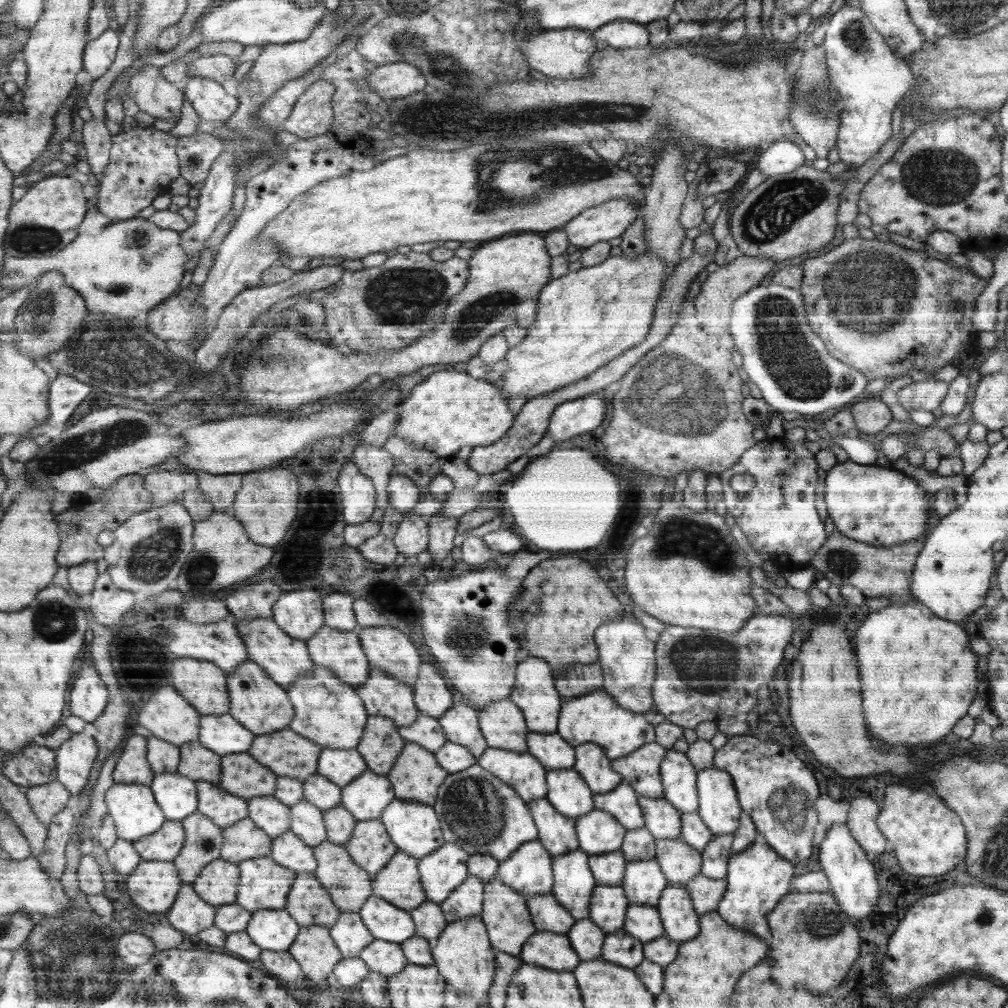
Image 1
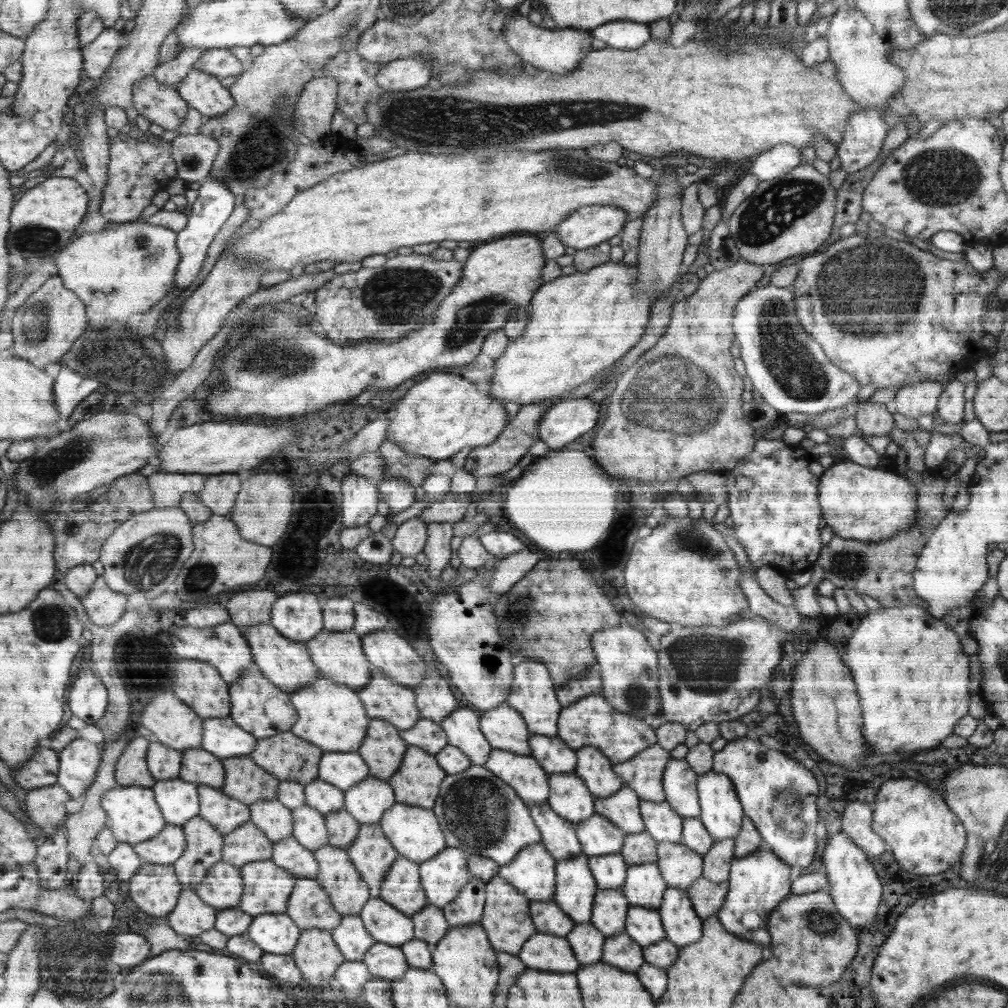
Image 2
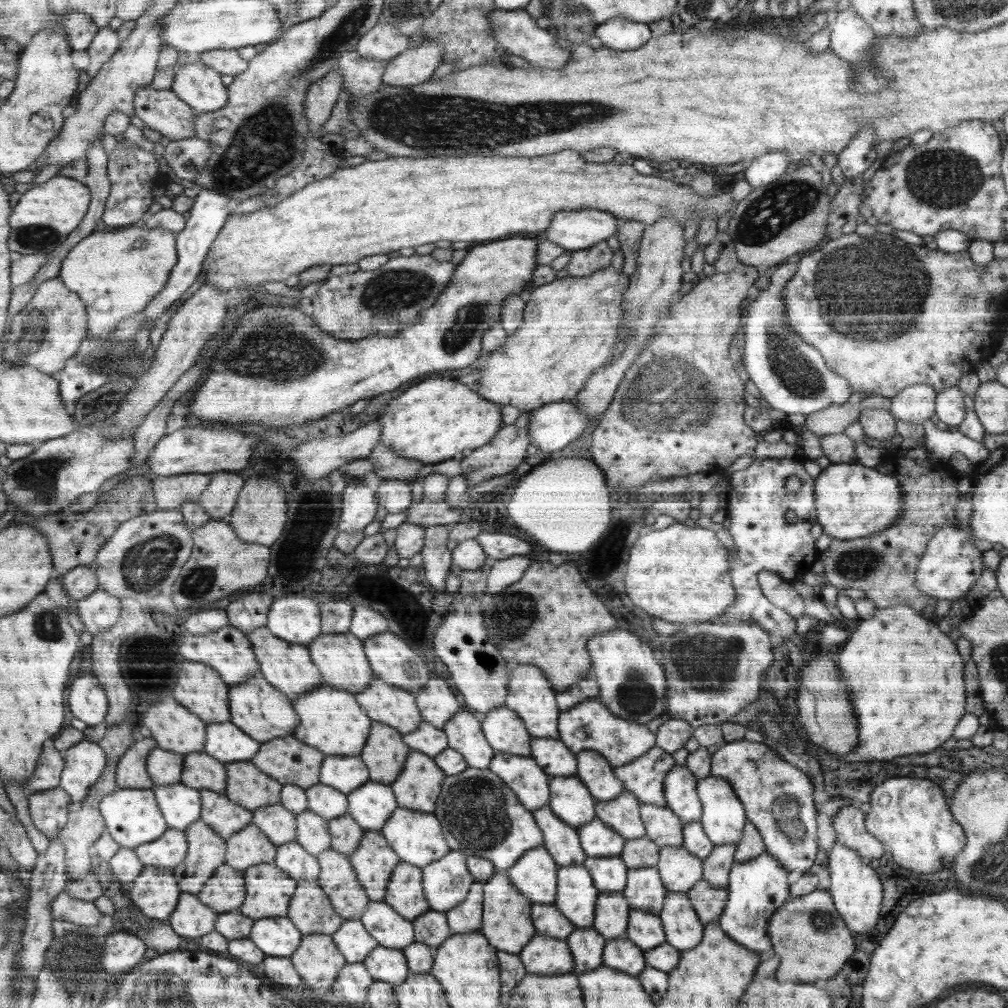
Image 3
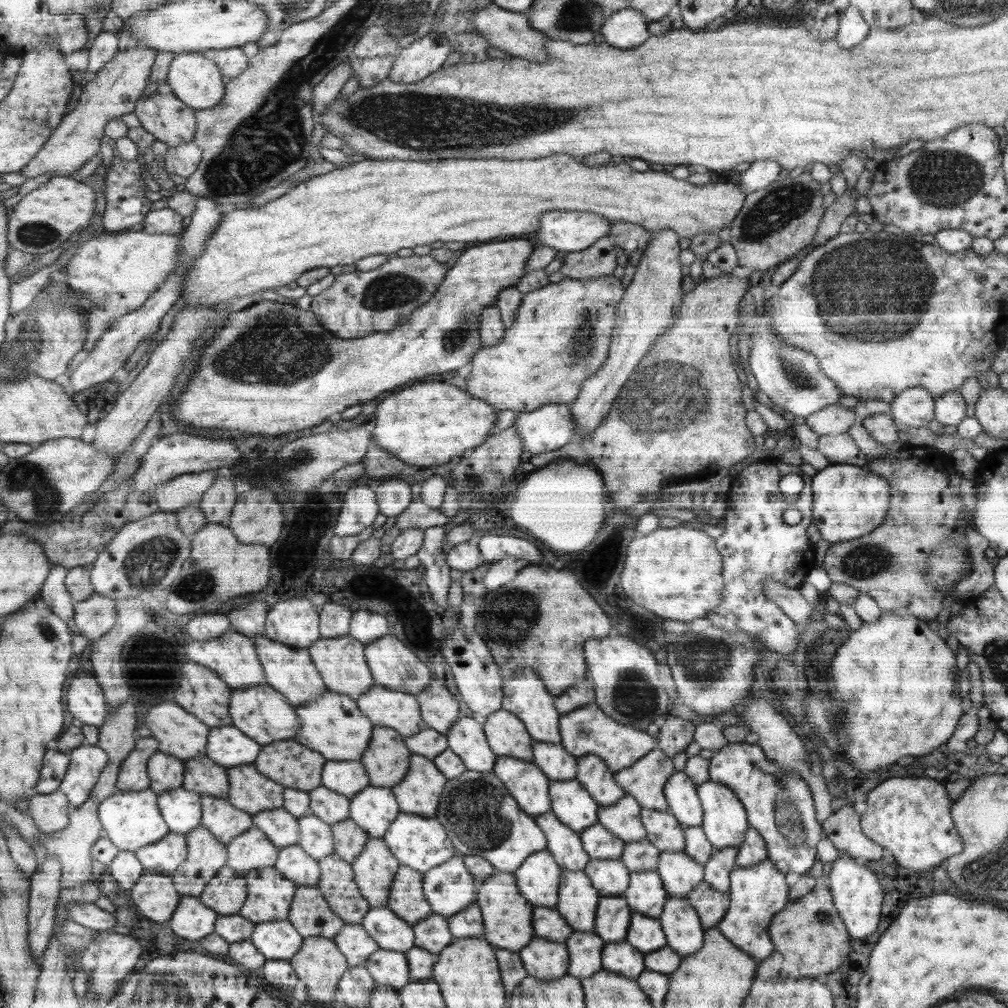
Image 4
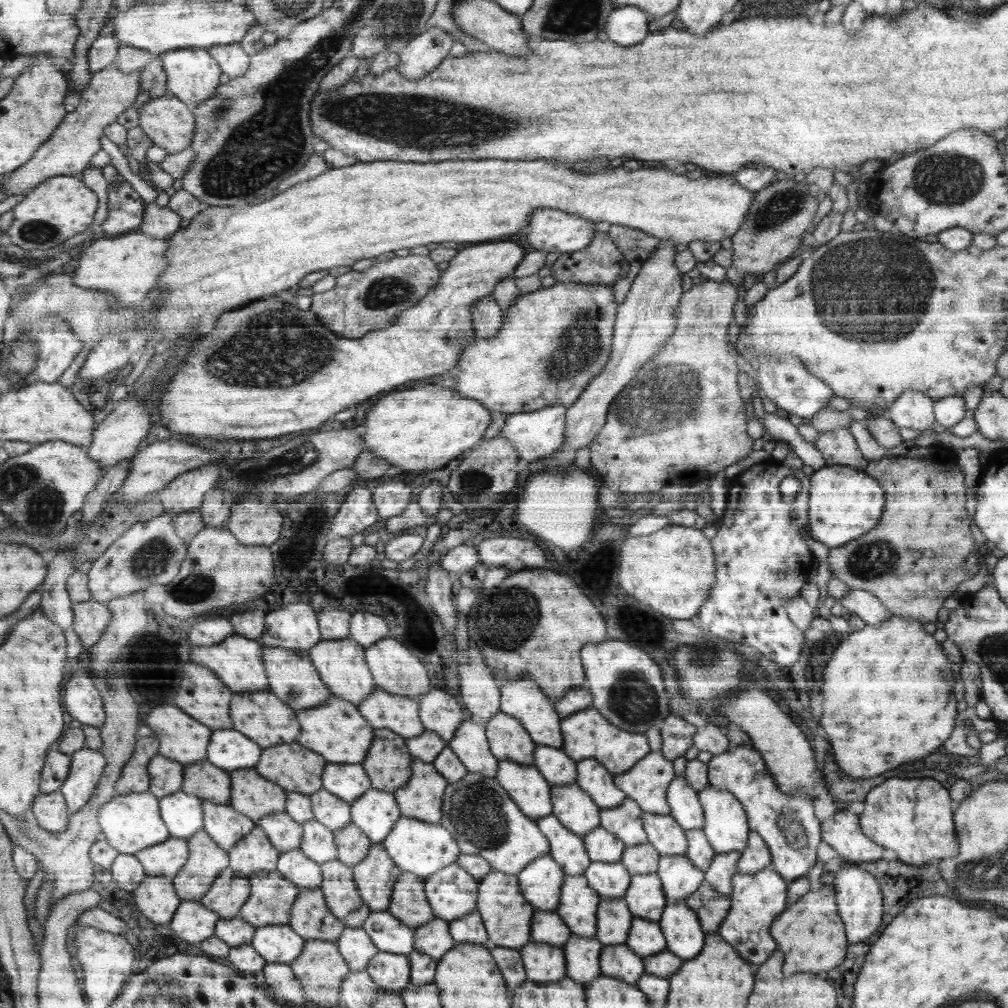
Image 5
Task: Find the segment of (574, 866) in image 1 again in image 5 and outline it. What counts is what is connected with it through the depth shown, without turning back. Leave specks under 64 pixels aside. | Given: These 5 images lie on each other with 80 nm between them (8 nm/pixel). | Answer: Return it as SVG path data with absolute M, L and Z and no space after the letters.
M585 875L566 876L561 890L561 902L556 912L569 925L572 935L596 936L600 894L588 884Z

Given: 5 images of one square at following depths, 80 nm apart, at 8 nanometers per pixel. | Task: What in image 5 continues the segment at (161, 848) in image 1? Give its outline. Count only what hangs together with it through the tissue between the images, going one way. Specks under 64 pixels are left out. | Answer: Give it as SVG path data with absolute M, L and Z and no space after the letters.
M170 836L164 843L155 844L133 855L142 863L148 876L173 879L186 864L189 848L186 839Z

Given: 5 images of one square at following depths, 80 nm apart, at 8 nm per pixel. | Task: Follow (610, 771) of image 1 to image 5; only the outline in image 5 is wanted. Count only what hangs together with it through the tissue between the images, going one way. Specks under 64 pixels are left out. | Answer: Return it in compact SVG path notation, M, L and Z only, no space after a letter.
M580 759L577 764L577 786L584 789L599 806L598 808L618 808L628 794L616 786L616 779L600 761Z

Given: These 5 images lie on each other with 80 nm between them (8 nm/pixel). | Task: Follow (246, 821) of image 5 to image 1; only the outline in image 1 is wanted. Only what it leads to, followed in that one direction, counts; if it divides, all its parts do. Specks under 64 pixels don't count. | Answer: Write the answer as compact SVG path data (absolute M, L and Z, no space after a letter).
M198 781L196 784L199 799L197 812L209 817L223 830L249 818L248 801L244 797L225 791L209 781Z

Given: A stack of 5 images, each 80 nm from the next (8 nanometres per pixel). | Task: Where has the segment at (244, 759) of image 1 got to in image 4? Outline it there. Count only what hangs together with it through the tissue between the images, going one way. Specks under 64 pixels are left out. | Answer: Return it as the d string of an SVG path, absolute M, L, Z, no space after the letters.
M255 764L228 768L230 803L242 812L256 814L284 806L285 787L258 772Z

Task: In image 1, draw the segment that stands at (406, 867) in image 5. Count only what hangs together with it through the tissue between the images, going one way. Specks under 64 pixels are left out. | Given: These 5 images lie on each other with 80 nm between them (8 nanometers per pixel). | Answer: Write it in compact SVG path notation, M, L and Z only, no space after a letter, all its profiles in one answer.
M394 799L394 804L386 808L386 816L380 818L386 832L392 837L394 844L406 854L420 860L423 856L430 855L444 846L445 840L433 805L418 801Z

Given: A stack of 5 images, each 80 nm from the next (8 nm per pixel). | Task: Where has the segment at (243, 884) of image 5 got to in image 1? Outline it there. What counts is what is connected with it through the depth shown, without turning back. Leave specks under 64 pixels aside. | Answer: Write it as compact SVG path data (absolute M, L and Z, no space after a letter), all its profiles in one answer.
M220 858L206 864L192 886L206 901L219 907L236 902L240 882L240 865Z

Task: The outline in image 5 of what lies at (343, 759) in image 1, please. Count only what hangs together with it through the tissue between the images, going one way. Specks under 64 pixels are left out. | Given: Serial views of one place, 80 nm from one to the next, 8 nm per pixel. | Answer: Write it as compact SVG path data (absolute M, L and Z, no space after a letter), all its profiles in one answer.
M328 763L325 769L326 791L350 804L372 788L372 782L361 764Z

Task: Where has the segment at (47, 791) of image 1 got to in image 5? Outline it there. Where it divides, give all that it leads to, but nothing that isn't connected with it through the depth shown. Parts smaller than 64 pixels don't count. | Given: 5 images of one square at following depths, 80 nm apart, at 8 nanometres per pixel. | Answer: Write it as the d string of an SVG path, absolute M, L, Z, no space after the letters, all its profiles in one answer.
M62 792L44 794L33 800L32 820L48 832L64 832L71 815Z

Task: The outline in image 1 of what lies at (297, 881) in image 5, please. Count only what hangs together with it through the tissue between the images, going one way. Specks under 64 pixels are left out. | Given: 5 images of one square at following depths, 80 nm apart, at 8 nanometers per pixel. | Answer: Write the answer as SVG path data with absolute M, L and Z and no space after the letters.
M290 830L274 839L271 858L279 865L297 873L312 874L317 870L318 860L313 847L307 845L301 837L297 837Z

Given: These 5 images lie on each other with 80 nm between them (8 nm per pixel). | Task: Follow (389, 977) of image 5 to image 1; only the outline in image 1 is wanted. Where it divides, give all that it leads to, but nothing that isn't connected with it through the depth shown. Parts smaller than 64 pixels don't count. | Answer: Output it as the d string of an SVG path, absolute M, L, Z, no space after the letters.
M378 938L363 948L359 957L372 972L383 974L386 977L400 974L409 964L401 943L393 943Z

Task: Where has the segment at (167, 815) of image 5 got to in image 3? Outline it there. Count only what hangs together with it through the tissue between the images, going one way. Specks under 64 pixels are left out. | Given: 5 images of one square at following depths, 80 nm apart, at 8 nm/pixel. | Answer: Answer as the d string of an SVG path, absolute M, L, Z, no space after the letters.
M181 783L158 785L151 789L156 794L161 813L169 829L183 831L201 819L201 791Z

